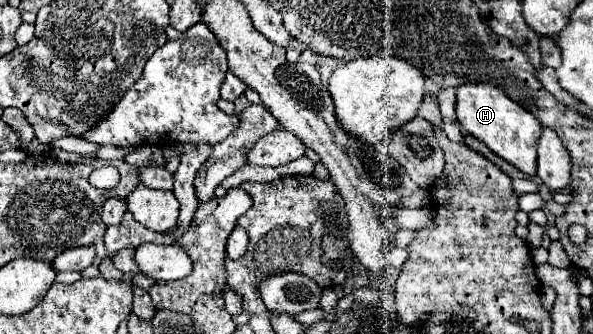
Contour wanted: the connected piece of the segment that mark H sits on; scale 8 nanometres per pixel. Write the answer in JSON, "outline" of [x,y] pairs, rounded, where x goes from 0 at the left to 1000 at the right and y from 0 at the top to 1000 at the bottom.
{"outline":[[[786,249],[769,272],[769,344],[782,392],[796,398],[809,422],[816,422],[836,464],[870,494],[877,512],[901,524],[904,518],[904,428],[911,410],[914,368],[874,320],[847,266],[826,260],[826,249]]]}

